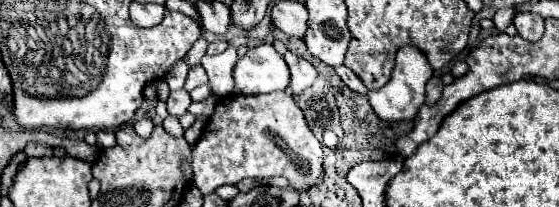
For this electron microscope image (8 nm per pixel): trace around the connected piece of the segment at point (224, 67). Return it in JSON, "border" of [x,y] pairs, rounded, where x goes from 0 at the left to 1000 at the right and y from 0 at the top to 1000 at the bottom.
{"border":[[[408,222],[397,261],[390,271],[365,271],[361,280],[361,319],[372,357],[372,415],[379,435],[383,464],[401,473],[419,454],[419,377],[415,377],[415,338],[422,319],[422,232]]]}

